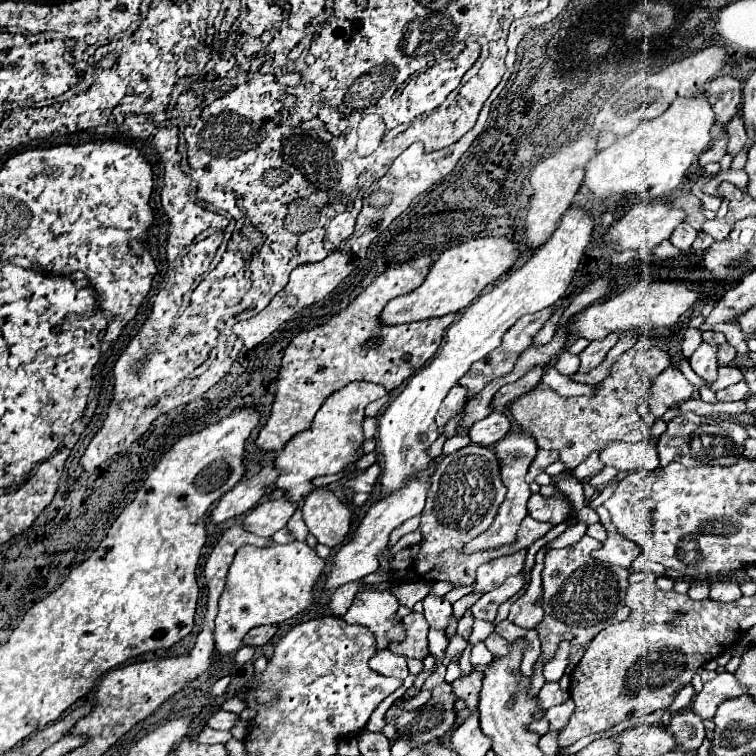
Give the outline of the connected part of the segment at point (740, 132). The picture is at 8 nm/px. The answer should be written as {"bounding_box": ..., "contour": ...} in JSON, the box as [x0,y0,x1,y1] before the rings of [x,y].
{"bounding_box":[726,116,746,156],"contour":[[[735,116],[730,120],[726,131],[729,136],[728,154],[736,156],[746,142],[746,130],[744,130],[744,122],[740,122],[740,116]]]}

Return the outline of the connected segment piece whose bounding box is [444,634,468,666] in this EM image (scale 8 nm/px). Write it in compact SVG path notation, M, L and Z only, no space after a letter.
M454 634L452 636L452 640L450 640L450 646L448 646L448 650L446 650L446 666L448 666L448 662L458 654L458 652L462 652L464 648L468 646L468 642L462 638L462 636L458 636L458 634Z

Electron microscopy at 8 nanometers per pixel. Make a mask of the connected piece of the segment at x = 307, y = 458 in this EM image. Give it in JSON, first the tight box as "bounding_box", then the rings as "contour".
{"bounding_box":[276,382,388,500],"contour":[[[352,382],[336,390],[332,396],[328,396],[318,410],[312,428],[296,434],[280,450],[276,458],[276,468],[280,468],[284,474],[278,476],[276,486],[280,486],[280,490],[302,490],[302,500],[304,500],[314,490],[312,486],[314,478],[338,474],[338,472],[344,472],[348,466],[352,466],[362,456],[364,408],[386,394],[388,390],[378,384]]]}

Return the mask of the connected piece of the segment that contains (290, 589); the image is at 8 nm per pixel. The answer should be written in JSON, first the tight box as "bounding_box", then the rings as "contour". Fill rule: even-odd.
{"bounding_box":[216,542,326,654],"contour":[[[306,542],[270,544],[266,548],[242,546],[234,556],[228,572],[228,586],[220,598],[220,612],[216,616],[216,648],[222,654],[236,652],[242,638],[260,624],[280,624],[298,612],[306,610],[314,596],[312,588],[320,580],[326,562]]]}

